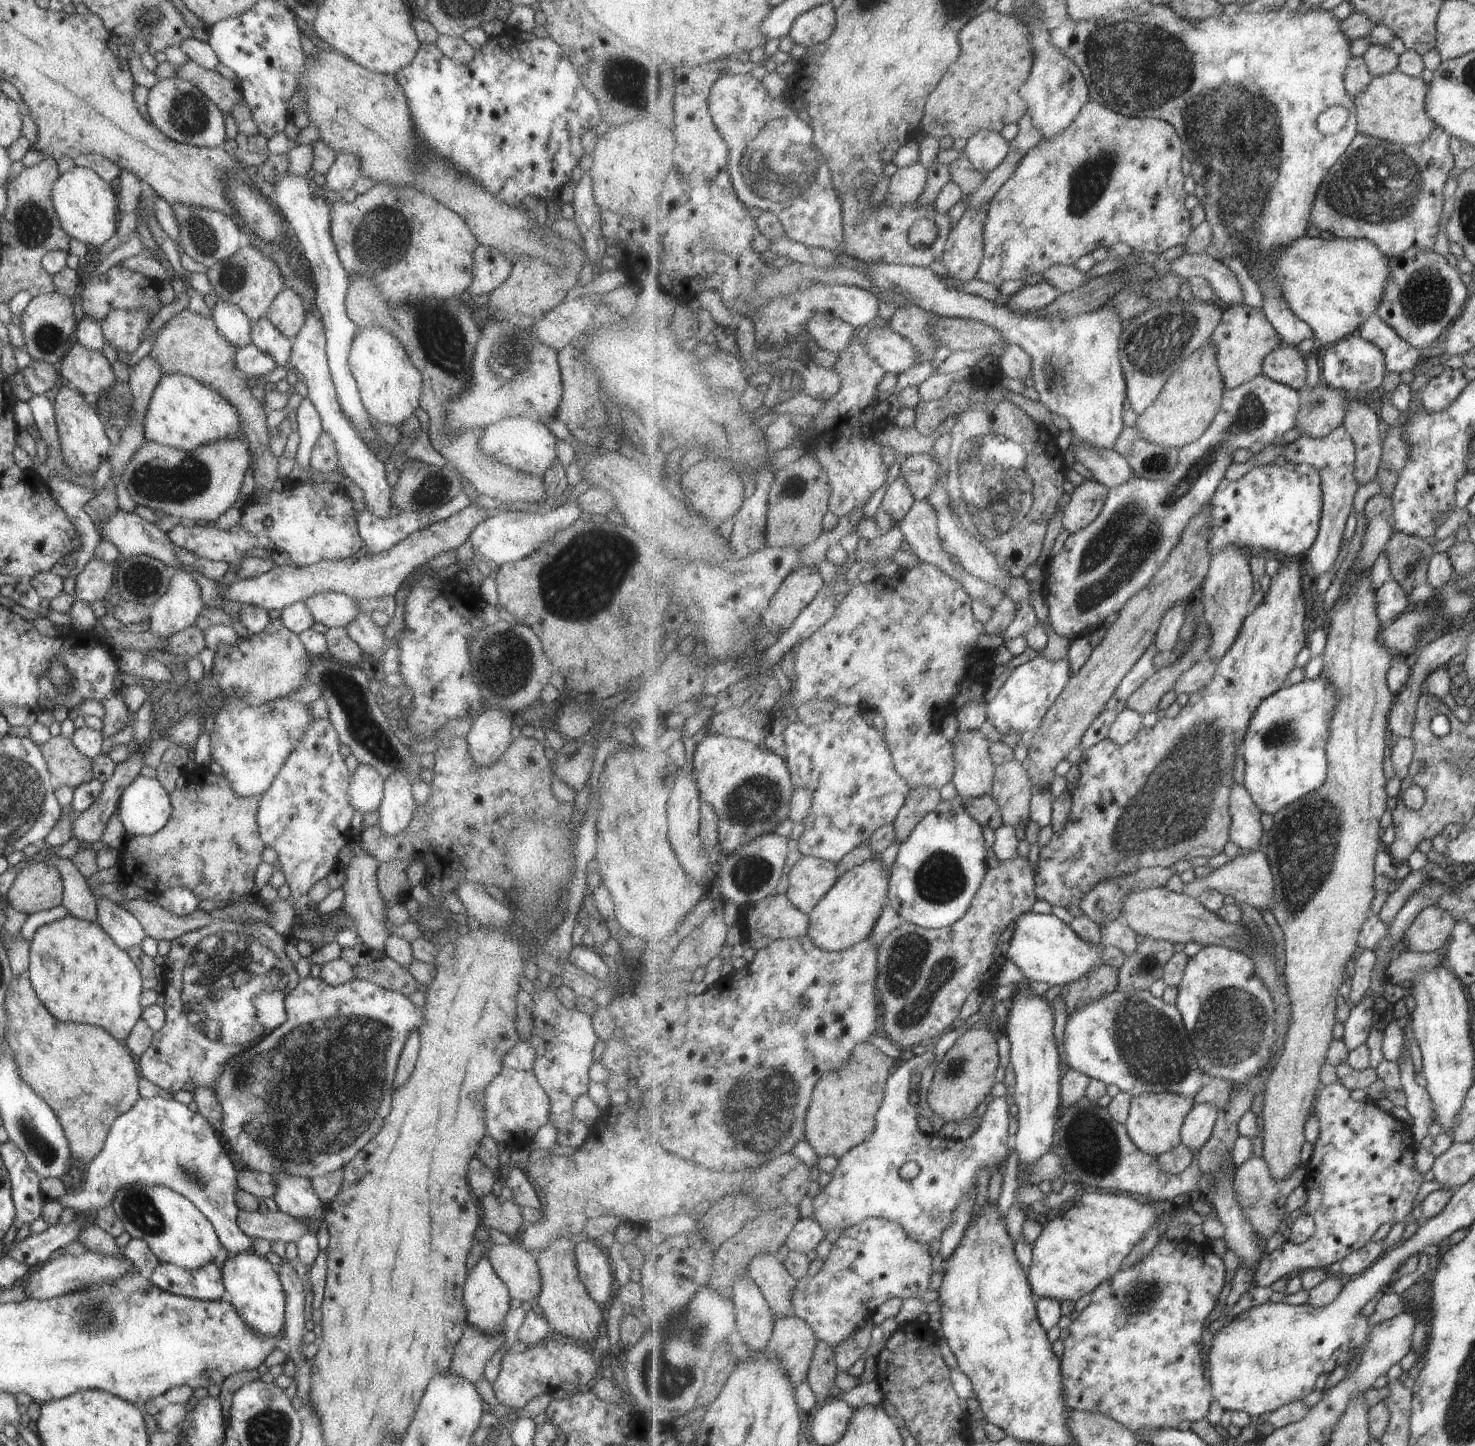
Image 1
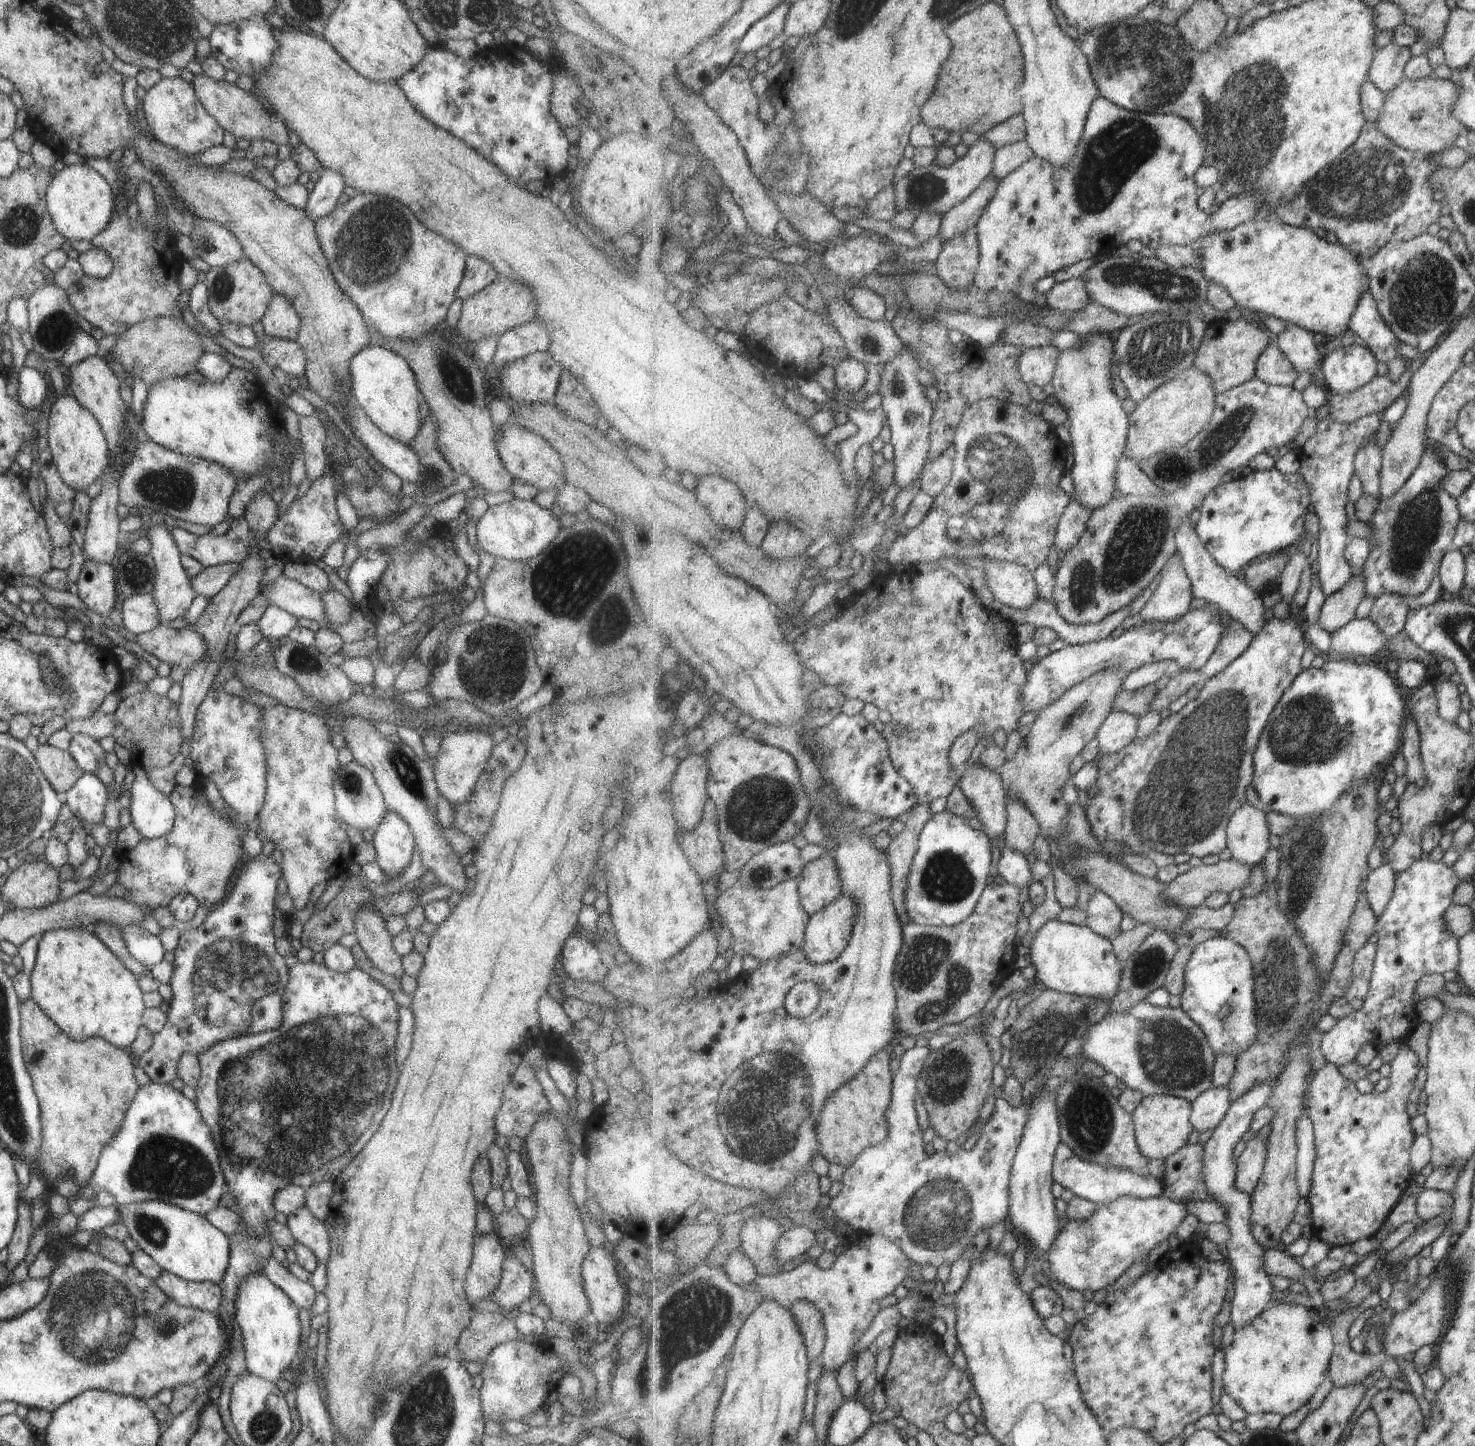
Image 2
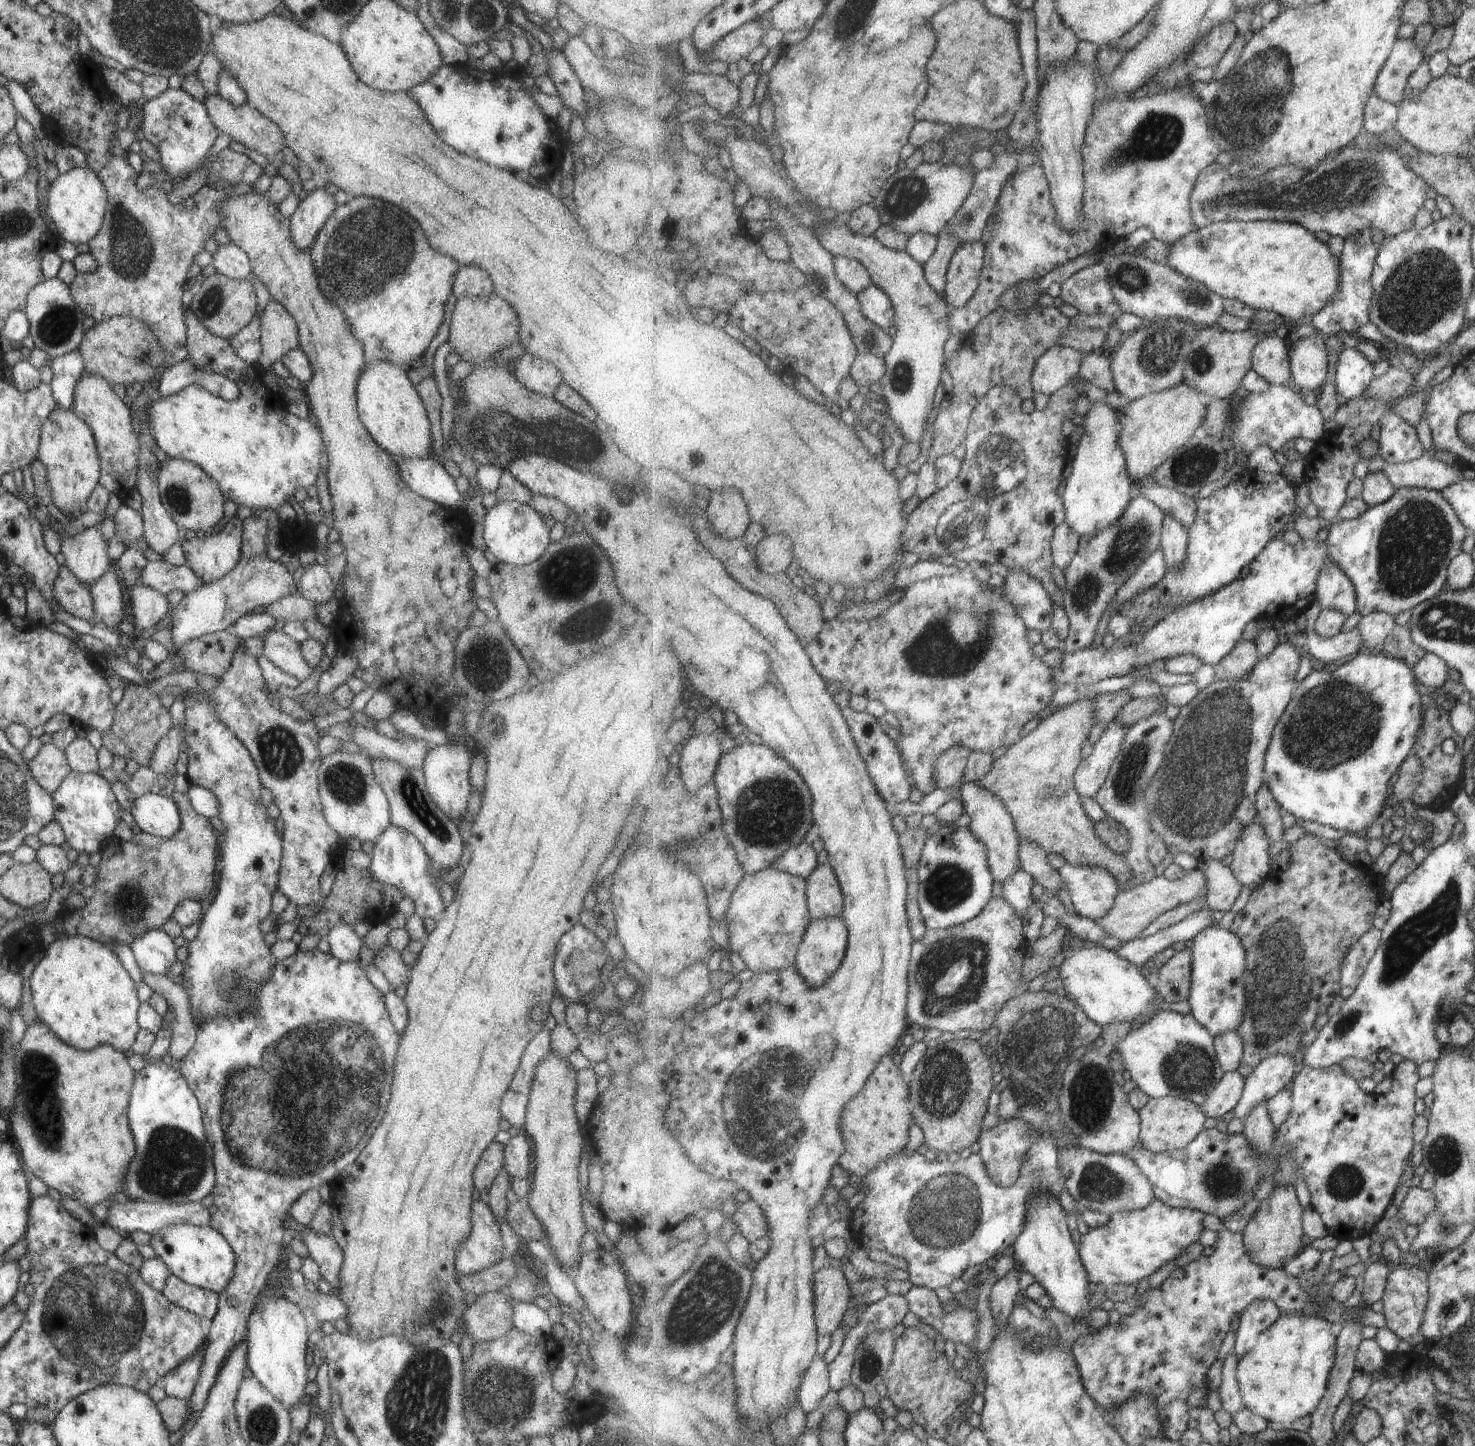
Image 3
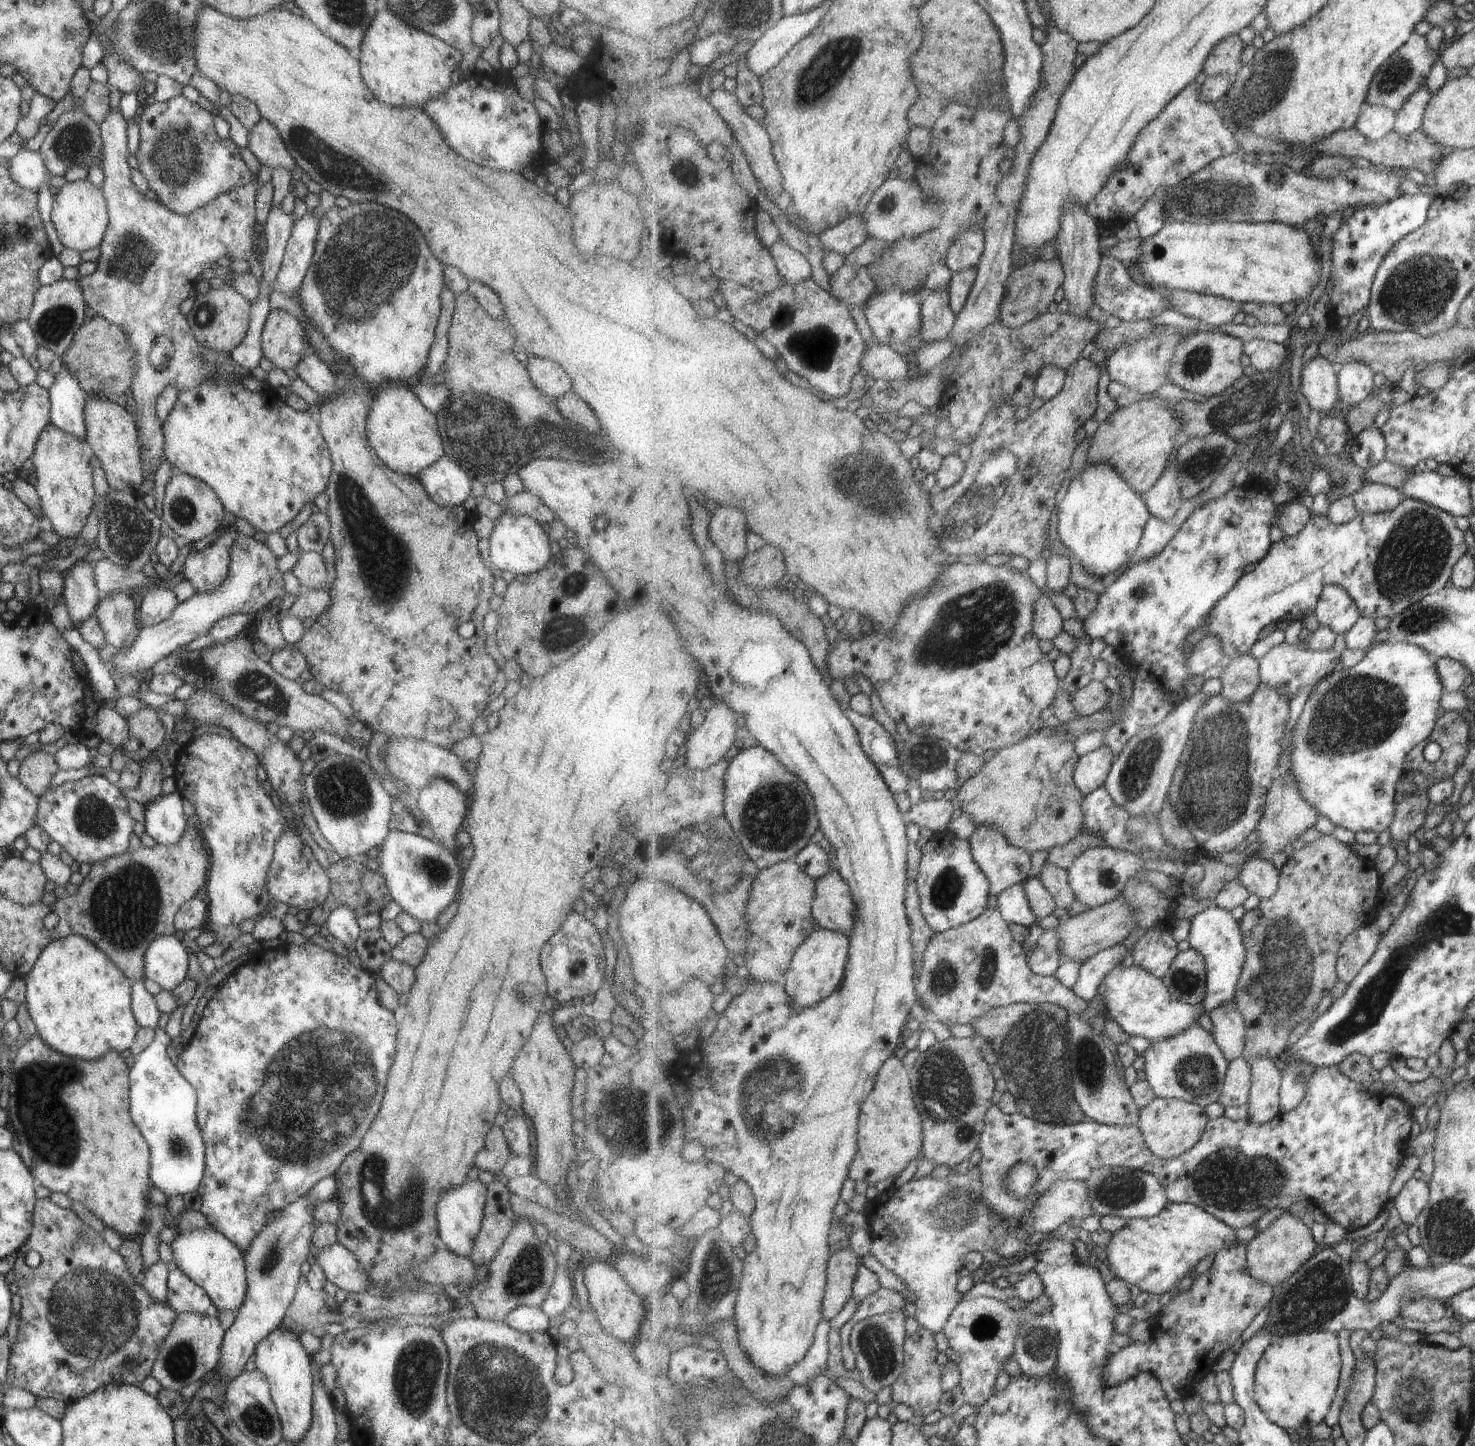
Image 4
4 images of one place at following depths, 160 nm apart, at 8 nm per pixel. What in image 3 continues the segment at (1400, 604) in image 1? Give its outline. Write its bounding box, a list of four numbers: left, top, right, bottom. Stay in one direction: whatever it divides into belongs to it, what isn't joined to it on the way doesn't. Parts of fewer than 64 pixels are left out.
[1357,611,1396,651]

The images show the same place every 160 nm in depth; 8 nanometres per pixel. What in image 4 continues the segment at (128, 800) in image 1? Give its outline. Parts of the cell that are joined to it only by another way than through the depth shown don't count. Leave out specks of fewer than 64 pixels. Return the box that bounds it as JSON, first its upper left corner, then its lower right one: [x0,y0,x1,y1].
[144,790,188,844]

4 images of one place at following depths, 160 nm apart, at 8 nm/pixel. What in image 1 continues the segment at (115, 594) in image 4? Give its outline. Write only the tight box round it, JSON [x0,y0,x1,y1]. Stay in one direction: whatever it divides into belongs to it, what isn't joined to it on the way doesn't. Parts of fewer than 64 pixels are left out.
[74,558,115,602]

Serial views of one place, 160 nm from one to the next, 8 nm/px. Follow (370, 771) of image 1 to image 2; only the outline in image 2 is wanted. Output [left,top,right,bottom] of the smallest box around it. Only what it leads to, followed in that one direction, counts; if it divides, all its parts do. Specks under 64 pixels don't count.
[331,760,386,832]

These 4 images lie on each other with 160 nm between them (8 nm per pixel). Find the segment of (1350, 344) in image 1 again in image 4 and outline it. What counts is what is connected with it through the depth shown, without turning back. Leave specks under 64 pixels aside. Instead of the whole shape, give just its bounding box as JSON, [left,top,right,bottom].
[1338,362,1375,408]

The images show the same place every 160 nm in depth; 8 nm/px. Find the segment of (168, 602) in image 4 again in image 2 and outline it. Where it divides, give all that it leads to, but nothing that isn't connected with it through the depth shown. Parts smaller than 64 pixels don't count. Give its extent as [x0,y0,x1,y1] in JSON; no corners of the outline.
[120,592,159,634]

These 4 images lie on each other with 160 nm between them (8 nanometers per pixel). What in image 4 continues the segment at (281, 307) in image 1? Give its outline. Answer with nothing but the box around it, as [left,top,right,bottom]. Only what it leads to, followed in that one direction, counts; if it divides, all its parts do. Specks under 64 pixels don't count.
[260,309,312,371]

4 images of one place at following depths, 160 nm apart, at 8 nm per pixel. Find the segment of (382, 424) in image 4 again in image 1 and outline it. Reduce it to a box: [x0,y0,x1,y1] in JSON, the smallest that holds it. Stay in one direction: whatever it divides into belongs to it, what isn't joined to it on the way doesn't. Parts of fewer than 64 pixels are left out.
[347,326,421,429]

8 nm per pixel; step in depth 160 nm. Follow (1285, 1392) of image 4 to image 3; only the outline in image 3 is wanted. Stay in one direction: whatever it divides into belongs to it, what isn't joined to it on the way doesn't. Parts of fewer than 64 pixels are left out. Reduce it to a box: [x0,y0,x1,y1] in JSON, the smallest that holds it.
[1237,1312,1337,1428]

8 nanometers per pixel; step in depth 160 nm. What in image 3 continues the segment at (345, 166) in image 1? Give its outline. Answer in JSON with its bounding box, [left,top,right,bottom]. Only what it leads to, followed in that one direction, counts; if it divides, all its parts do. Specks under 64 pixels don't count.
[288,183,335,249]

